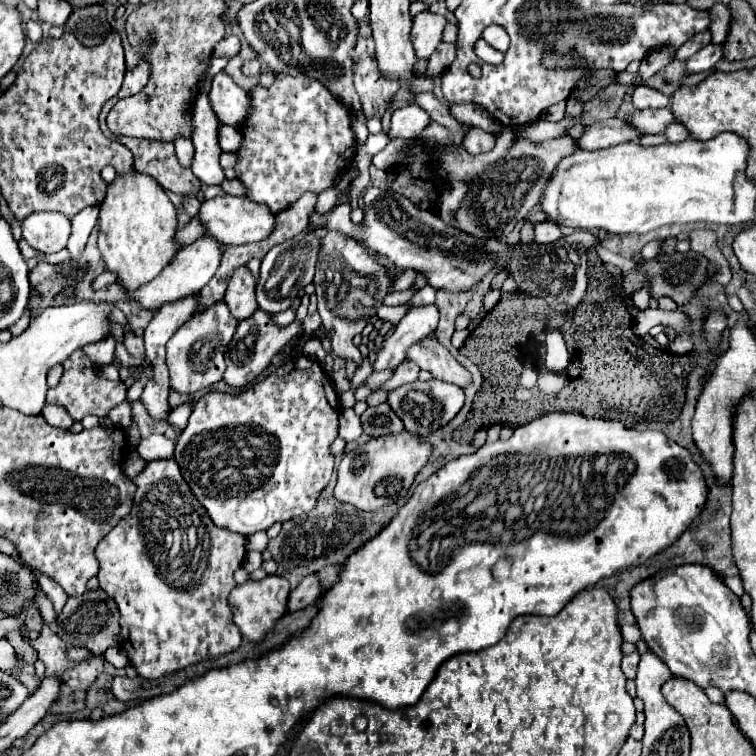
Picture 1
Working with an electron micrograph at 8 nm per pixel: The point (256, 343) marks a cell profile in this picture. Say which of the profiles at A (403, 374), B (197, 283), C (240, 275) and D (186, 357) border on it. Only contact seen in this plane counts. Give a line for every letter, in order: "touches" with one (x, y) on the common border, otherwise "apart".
A: apart
B: apart
C: touches (249, 316)
D: touches (226, 350)

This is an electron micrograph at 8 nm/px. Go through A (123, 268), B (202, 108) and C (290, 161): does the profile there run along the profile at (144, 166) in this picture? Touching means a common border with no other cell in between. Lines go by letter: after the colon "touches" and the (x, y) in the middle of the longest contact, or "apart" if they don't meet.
A: touches (155, 179)
B: touches (195, 174)
C: apart

